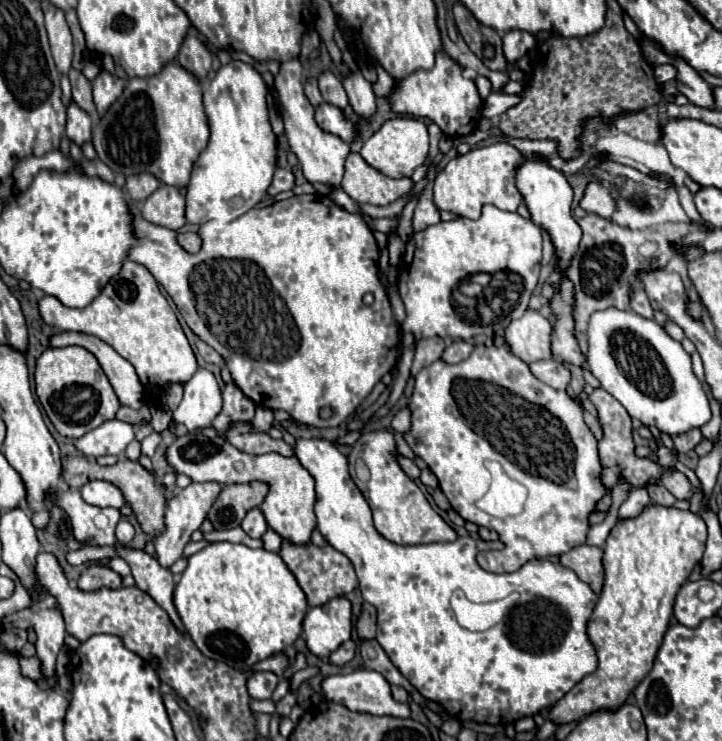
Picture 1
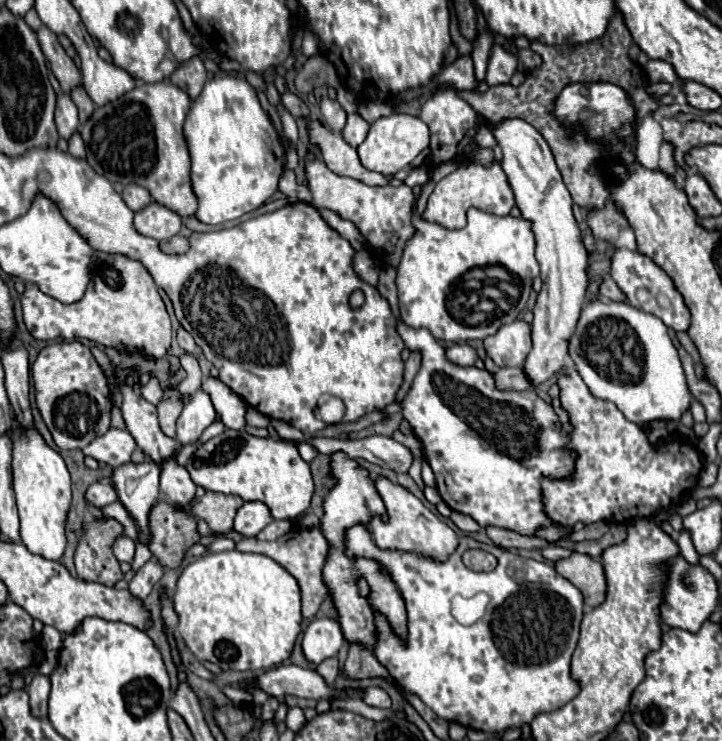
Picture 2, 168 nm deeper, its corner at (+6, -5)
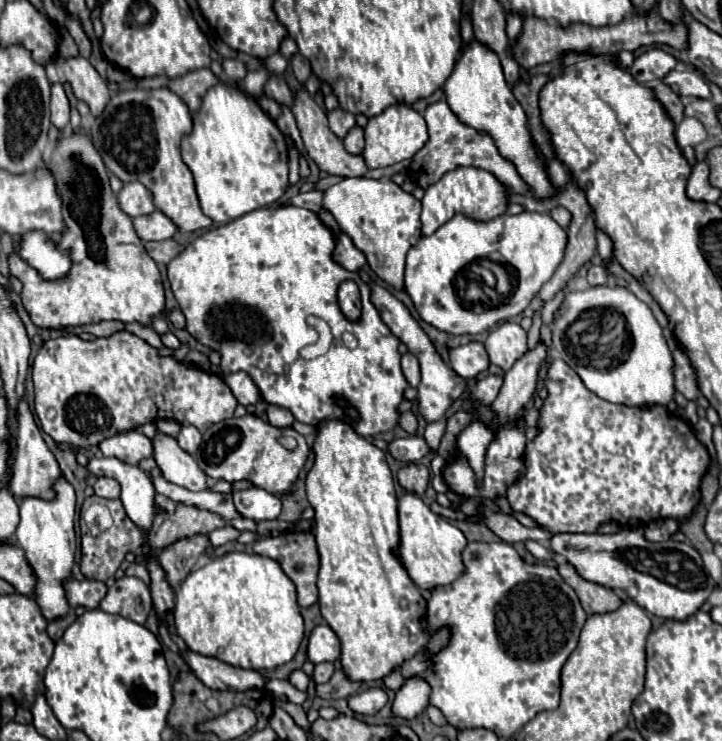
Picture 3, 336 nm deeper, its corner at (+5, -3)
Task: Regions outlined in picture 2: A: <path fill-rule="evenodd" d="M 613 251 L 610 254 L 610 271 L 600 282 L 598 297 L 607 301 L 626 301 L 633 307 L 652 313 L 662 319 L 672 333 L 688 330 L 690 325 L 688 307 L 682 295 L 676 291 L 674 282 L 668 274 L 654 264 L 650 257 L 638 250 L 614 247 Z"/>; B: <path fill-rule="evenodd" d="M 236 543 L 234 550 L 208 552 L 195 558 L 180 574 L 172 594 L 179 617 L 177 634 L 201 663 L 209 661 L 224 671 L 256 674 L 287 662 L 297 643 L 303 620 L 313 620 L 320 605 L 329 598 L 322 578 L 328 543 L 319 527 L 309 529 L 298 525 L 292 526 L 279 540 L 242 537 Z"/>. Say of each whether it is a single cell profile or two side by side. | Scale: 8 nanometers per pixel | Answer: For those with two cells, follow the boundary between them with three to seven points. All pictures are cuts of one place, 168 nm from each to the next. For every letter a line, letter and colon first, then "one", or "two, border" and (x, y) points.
A: two, border (609, 273), (609, 276), (626, 300)
B: two, border (235, 549), (265, 554), (273, 558), (297, 582), (300, 591), (300, 612), (303, 619)

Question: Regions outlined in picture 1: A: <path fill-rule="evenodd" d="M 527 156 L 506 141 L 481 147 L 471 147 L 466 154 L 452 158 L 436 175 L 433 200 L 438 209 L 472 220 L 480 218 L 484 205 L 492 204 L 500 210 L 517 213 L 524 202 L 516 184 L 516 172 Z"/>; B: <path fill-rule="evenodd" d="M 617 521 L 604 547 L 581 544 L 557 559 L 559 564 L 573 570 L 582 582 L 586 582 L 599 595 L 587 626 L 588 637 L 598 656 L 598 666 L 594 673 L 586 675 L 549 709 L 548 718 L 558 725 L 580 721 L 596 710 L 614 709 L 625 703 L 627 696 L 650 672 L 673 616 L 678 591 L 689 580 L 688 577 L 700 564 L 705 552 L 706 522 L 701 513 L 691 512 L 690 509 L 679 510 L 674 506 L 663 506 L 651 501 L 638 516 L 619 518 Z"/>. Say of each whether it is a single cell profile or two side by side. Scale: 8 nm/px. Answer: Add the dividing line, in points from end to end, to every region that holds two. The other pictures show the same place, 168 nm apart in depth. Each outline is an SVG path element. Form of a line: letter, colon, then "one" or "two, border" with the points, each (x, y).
A: one
B: two, border (603, 547), (601, 560), (603, 582), (599, 595)

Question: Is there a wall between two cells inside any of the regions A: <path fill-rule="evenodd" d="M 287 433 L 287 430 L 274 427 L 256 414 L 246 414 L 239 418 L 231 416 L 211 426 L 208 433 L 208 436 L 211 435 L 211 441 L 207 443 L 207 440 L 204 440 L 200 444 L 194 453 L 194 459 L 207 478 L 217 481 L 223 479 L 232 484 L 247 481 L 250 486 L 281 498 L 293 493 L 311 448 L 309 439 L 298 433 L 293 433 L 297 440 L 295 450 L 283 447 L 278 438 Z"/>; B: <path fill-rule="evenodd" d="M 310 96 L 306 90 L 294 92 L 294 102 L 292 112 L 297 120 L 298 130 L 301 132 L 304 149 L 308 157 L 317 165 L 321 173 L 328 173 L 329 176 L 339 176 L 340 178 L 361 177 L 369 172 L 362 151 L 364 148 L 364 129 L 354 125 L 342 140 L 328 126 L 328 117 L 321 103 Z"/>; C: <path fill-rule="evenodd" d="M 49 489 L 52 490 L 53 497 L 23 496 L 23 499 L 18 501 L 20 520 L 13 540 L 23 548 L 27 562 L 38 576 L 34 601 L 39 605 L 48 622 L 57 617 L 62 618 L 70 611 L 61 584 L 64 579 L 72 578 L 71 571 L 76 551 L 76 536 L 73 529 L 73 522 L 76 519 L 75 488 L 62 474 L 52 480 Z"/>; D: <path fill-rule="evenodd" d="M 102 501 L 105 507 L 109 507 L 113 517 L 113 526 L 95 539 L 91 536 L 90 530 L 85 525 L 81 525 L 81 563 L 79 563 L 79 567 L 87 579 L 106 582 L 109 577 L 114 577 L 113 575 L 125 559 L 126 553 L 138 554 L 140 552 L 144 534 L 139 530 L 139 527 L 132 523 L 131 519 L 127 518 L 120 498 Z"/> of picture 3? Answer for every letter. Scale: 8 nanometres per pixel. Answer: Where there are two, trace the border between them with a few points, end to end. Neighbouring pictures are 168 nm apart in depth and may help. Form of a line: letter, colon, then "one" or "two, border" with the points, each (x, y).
A: one
B: two, border (342, 140), (344, 146), (350, 152), (361, 154)
C: one
D: one

